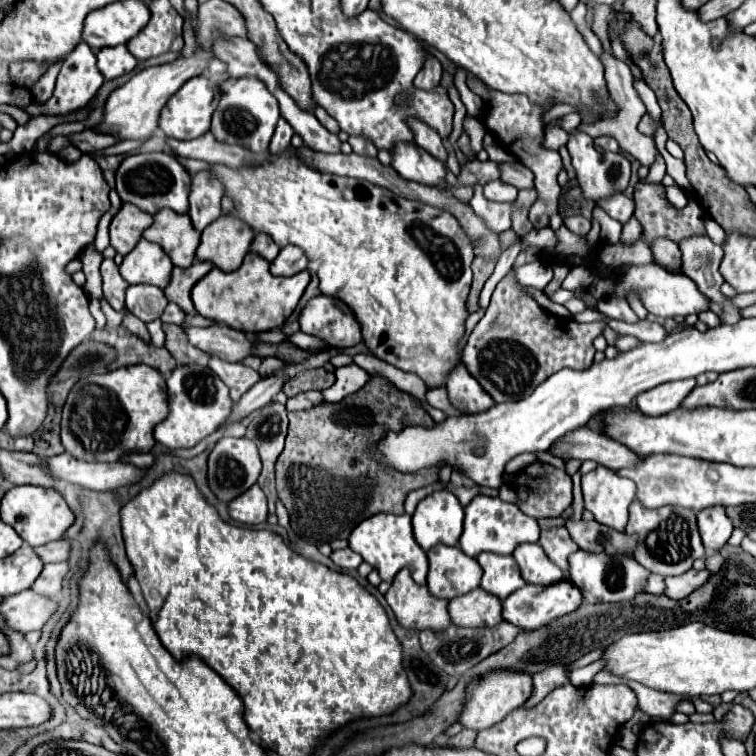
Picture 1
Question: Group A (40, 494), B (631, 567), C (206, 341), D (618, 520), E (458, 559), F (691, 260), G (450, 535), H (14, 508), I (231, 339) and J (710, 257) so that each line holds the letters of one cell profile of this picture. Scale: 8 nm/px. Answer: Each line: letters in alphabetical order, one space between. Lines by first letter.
A H
B
C I
D
E
F J
G

